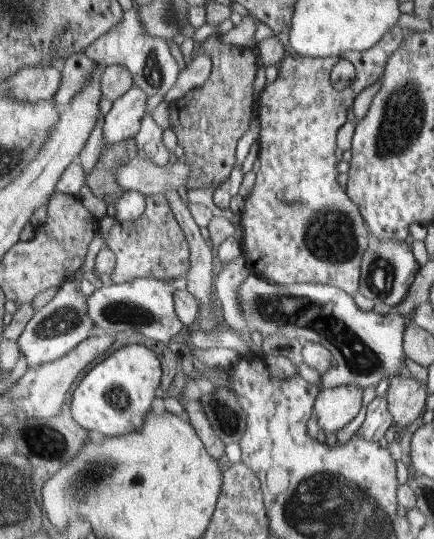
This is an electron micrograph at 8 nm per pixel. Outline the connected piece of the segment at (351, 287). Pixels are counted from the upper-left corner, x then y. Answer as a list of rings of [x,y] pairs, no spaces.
[[[399,25],[392,26],[373,48],[363,52],[344,52],[341,57],[356,68],[353,84],[344,90],[337,91],[330,79],[333,65],[341,58],[313,59],[297,54],[284,58],[279,64],[277,80],[265,85],[256,104],[261,124],[258,157],[261,164],[255,185],[245,197],[245,207],[240,214],[241,248],[252,273],[285,286],[313,282],[334,285],[350,295],[358,292],[361,263],[370,232],[357,204],[337,183],[336,134],[346,124],[347,110],[355,97],[380,80],[388,58],[399,48],[406,32]]]

